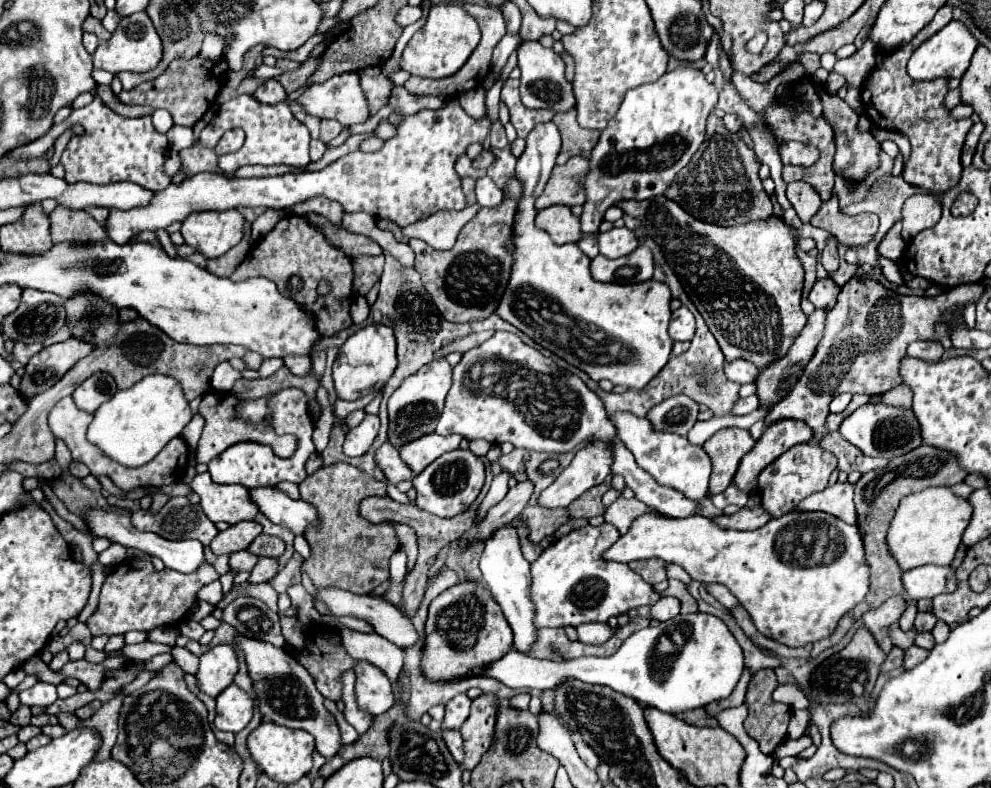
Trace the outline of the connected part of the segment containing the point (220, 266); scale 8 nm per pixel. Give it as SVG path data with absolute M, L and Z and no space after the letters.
M246 223L244 239L236 247L232 247L226 255L222 255L218 259L208 259L206 269L218 277L230 277L234 273L234 269L238 267L238 263L244 261L248 255L248 239L250 239L250 223Z

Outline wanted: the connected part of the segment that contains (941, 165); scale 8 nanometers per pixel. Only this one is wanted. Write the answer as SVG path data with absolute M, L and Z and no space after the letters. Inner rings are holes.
M944 5L934 19L910 41L908 45L896 47L888 55L884 55L882 63L874 67L868 77L862 83L862 107L866 117L880 129L900 131L908 135L912 143L912 157L904 163L902 177L906 183L928 189L928 195L914 195L904 203L902 209L902 239L908 243L914 235L920 231L932 227L940 219L940 203L936 203L936 195L940 191L946 191L948 187L956 185L956 179L960 179L960 151L966 139L966 133L972 127L972 119L954 119L950 111L944 107L944 97L948 93L948 79L940 77L932 81L914 81L906 73L908 57L918 49L928 37L938 33L948 21L952 19L952 7ZM918 201L924 203L924 209L920 209Z

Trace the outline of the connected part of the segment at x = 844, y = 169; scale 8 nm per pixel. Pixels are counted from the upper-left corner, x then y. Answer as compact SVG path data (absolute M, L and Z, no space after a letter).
M810 81L804 85L804 89L798 97L800 97L800 101L810 101L810 111L814 115L824 115L836 127L836 155L834 155L834 173L836 175L840 175L852 183L862 183L866 179L866 175L870 175L874 169L878 169L880 143L874 139L874 135L870 131L858 129L858 115L838 95L828 95L824 87L818 87Z

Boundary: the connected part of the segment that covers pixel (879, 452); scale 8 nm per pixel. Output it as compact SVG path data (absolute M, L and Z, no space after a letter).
M868 403L868 405L862 405L860 409L856 409L852 415L848 415L842 421L840 435L848 443L856 445L864 455L884 457L884 459L894 459L898 455L910 453L924 443L920 437L918 419L914 417L912 409L892 407L892 405L884 405L884 403Z

